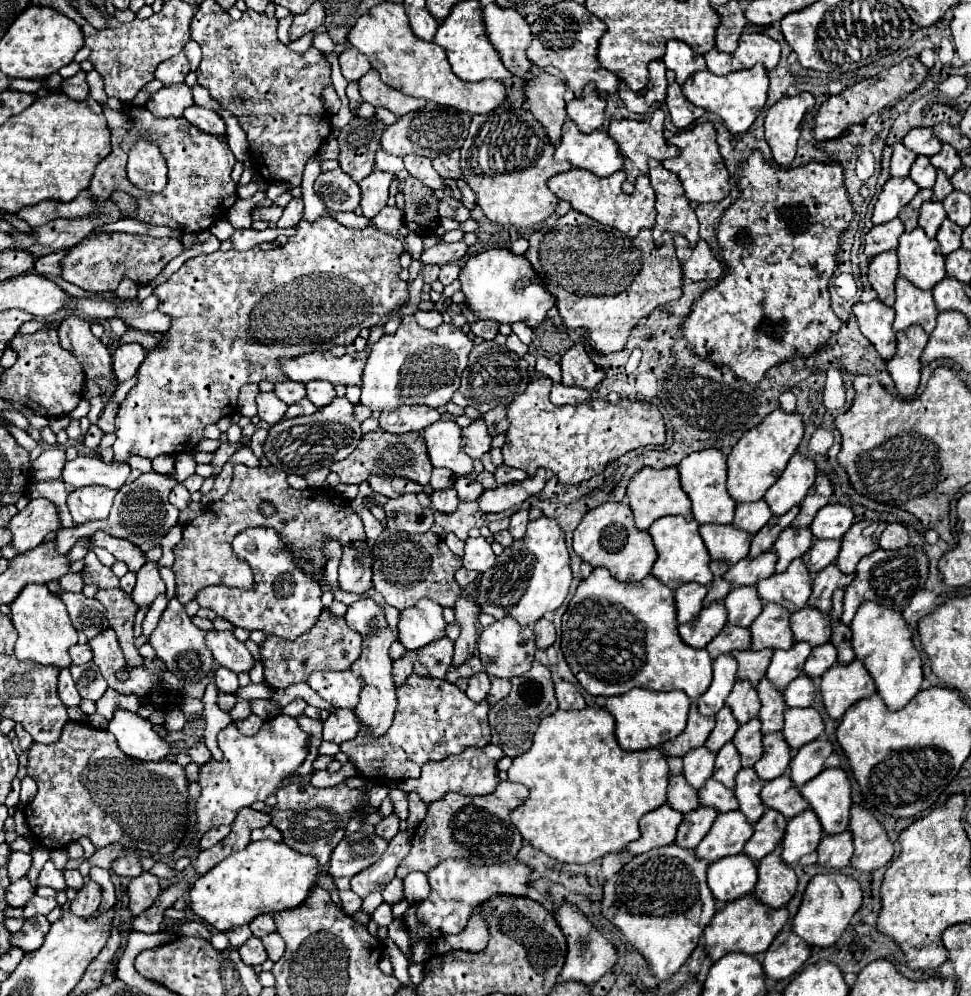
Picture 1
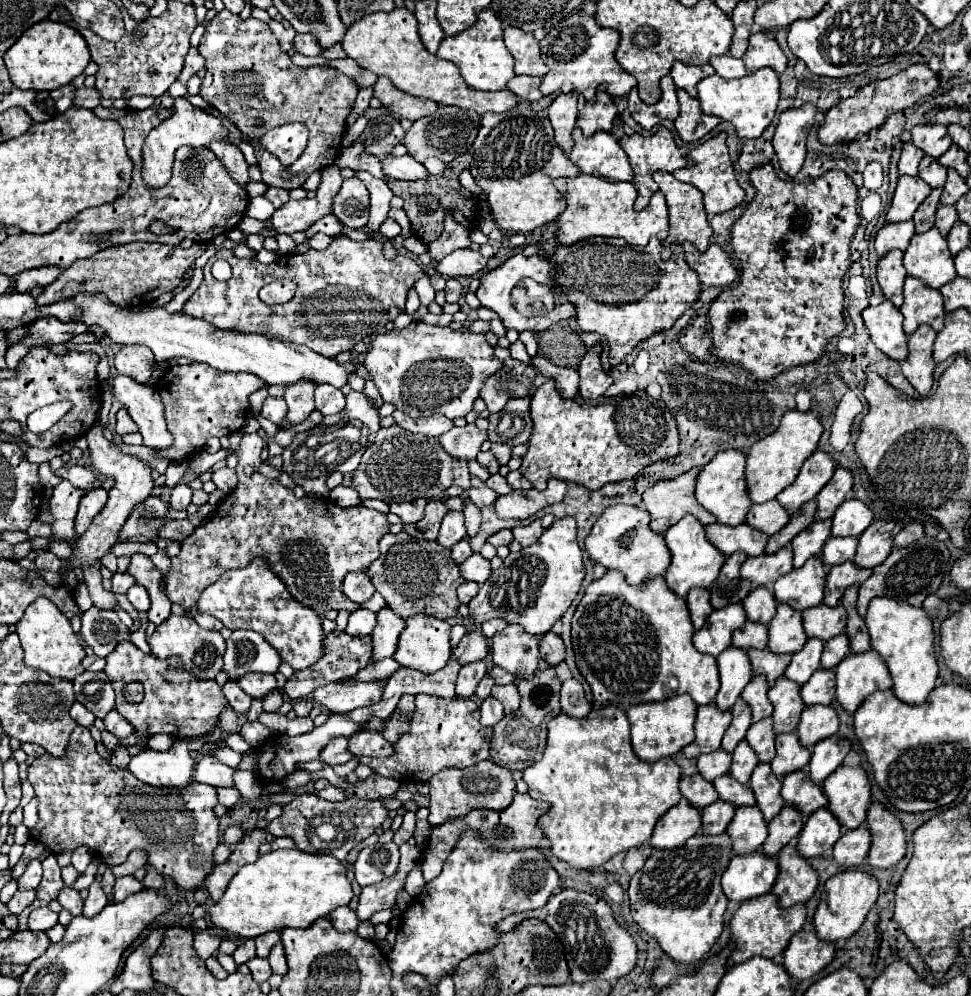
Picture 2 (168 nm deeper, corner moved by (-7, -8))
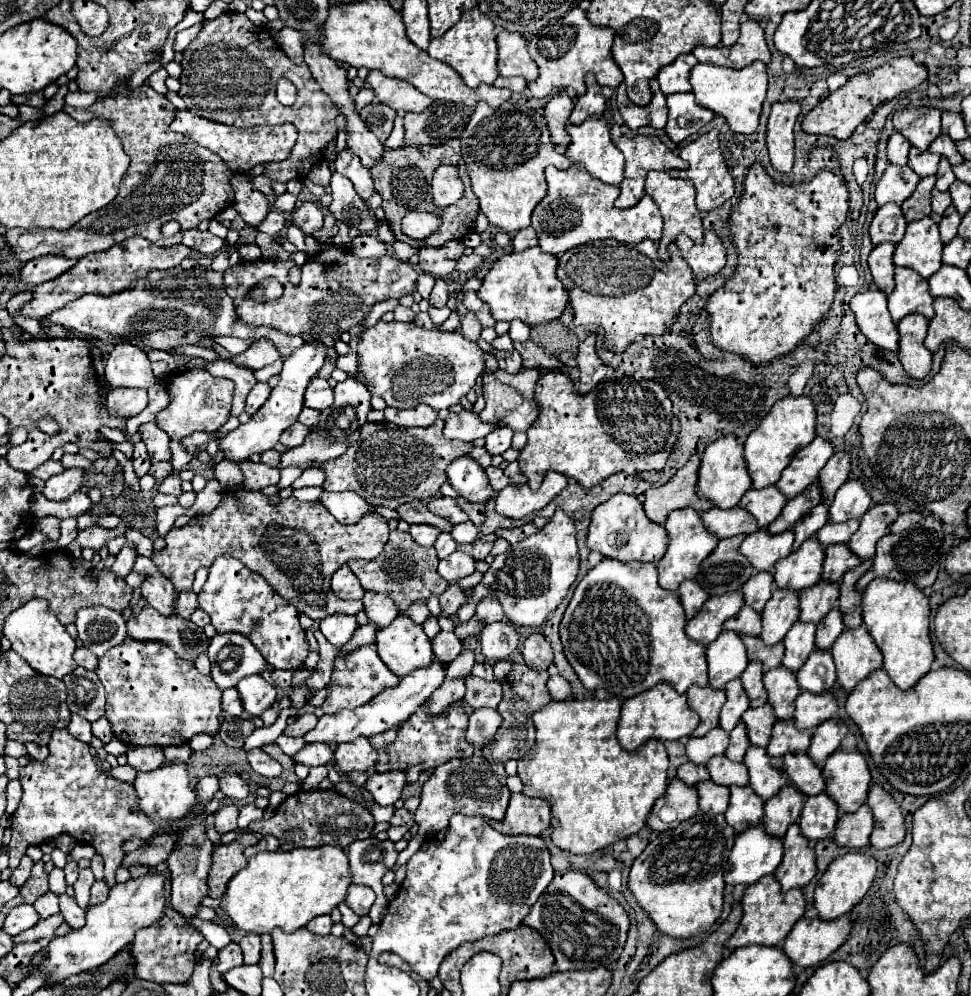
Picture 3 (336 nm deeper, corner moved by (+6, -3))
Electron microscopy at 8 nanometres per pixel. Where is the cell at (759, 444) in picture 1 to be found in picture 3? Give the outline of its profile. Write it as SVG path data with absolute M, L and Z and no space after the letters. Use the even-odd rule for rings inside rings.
M788 395L788 399L780 399L780 403L772 407L764 423L760 423L760 427L756 427L756 431L752 431L752 435L748 435L744 443L744 463L752 477L752 489L770 487L780 479L782 471L792 461L794 453L812 443L812 439L816 437L814 425L816 425L816 411L812 401L804 395L800 397Z

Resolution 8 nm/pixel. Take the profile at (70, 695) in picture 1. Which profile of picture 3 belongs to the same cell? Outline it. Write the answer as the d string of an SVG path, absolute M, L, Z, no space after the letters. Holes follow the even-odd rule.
M72 715L70 723L68 723L68 731L70 731L70 735L74 735L76 739L80 739L84 743L90 743L90 739L92 739L90 723L86 719L80 719L80 715Z

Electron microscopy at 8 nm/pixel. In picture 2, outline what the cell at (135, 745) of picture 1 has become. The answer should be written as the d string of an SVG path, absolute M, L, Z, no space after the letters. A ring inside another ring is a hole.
M175 740L173 748L167 752L143 748L135 758L131 758L129 770L149 786L185 788L193 784L195 762L189 754L191 748L203 748L203 740Z

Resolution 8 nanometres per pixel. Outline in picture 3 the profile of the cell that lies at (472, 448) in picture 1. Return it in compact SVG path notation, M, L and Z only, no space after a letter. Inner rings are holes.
M508 427L496 429L496 431L488 433L484 439L486 439L484 447L486 447L486 451L490 455L502 455L510 447L510 443L512 443L512 431Z

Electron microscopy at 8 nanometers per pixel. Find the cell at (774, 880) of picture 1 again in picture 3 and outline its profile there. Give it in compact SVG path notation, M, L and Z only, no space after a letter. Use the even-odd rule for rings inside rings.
M794 823L788 827L788 833L782 839L784 843L784 857L778 869L774 871L776 881L782 885L782 891L790 889L802 889L806 887L812 877L816 875L816 857L808 843L808 839L802 837L800 827Z

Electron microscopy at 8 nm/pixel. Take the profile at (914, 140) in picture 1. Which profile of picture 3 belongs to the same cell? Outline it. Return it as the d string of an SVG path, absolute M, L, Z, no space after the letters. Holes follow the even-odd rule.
M902 109L894 113L894 129L914 147L926 151L940 135L940 109Z

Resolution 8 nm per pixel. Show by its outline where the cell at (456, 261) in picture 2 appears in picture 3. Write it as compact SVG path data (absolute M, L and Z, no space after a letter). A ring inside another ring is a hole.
M462 255L458 261L456 261L456 273L474 273L482 263L482 257L478 255Z

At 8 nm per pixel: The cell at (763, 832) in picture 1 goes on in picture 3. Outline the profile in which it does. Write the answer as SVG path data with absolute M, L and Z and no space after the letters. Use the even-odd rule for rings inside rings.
M786 785L782 791L764 803L764 819L762 825L768 835L782 839L786 835L788 825L796 823L802 811L802 793L794 787Z

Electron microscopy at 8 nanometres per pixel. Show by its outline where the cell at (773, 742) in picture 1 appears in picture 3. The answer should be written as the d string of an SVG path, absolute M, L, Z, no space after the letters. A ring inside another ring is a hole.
M792 719L776 721L772 727L772 735L770 735L770 743L768 743L766 751L770 757L782 757L786 753L806 751L810 747L810 737L812 737L812 733L798 731L794 727Z

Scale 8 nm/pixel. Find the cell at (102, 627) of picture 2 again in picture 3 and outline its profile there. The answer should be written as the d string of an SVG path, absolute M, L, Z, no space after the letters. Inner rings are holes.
M86 607L76 613L78 639L96 657L104 655L110 647L118 645L126 637L126 621L120 613L106 607Z

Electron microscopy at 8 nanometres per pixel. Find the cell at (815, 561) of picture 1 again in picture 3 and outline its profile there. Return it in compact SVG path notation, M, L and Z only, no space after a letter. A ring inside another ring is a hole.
M848 521L848 523L826 523L818 533L816 539L828 547L828 545L838 545L838 543L848 543L850 537L856 533L858 521Z

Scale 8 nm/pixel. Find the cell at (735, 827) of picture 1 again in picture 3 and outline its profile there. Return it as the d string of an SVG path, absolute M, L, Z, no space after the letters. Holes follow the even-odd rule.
M732 787L730 805L726 809L726 823L732 825L736 835L744 833L752 825L758 825L764 815L764 801L754 795L750 787Z

